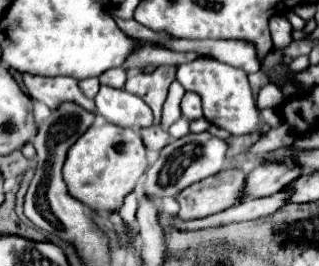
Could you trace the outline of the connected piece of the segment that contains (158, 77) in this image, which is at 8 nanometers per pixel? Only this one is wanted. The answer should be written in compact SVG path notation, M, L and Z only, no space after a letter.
M161 65L151 73L131 71L127 77L129 87L125 83L125 89L129 89L133 95L139 95L153 109L155 123L159 123L161 119L161 107L165 103L171 81L175 81L175 73L177 73L177 65Z

